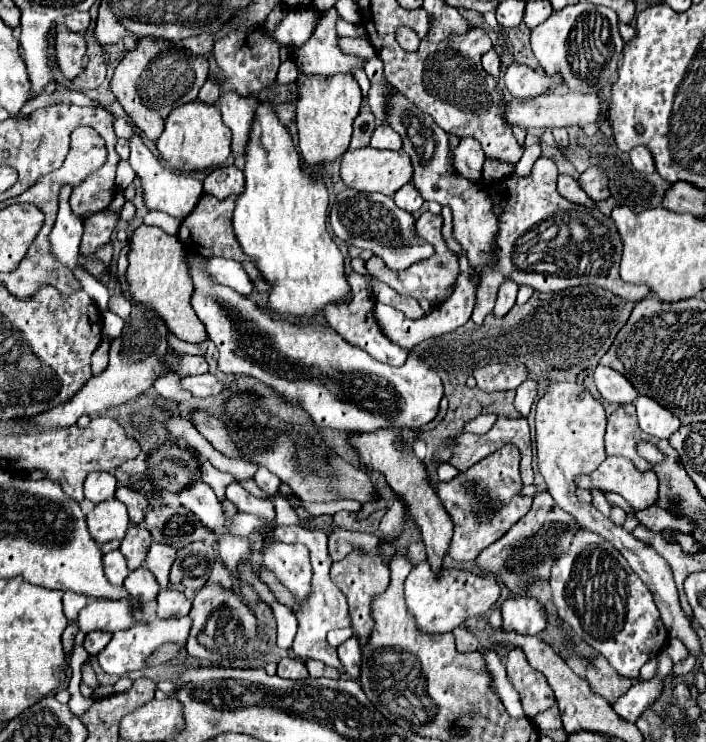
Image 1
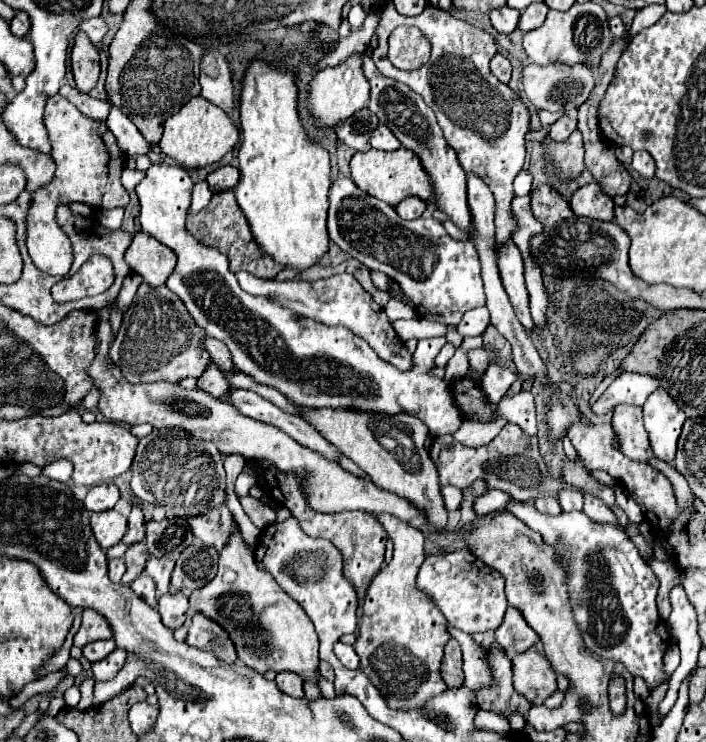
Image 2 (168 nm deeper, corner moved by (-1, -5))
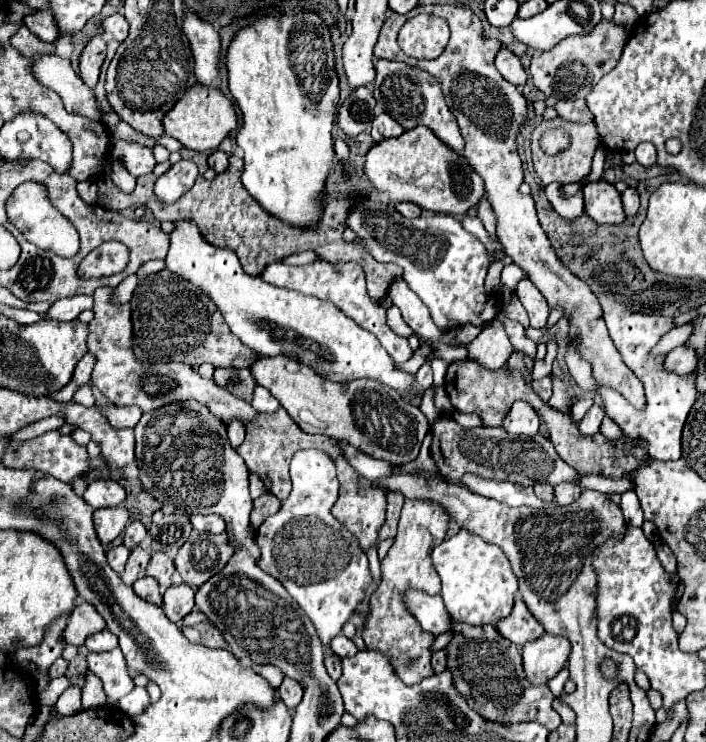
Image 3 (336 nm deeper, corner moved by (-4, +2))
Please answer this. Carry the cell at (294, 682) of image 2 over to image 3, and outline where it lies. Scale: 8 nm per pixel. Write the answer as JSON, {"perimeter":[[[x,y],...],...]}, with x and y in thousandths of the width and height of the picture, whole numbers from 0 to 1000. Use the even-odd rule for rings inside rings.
{"perimeter":[[[404,912],[401,920],[398,920],[398,926],[395,926],[395,937],[404,945],[404,950],[409,956],[415,956],[426,945],[426,939],[429,939],[429,926],[418,915]]]}

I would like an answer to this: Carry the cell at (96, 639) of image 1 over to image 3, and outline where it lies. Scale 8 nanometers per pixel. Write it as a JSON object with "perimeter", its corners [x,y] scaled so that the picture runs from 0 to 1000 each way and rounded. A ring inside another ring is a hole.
{"perimeter":[[[152,848],[140,850],[137,856],[126,856],[120,861],[120,872],[126,877],[135,877],[135,880],[146,880],[146,877],[157,877],[166,872],[166,858],[160,853],[154,853]]]}

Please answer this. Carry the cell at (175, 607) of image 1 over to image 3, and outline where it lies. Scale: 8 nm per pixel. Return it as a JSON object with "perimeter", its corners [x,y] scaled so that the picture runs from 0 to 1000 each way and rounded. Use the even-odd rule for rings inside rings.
{"perimeter":[[[251,788],[251,791],[239,791],[231,802],[231,823],[239,832],[239,837],[245,840],[256,840],[259,832],[265,826],[271,826],[273,821],[273,802],[276,794],[271,794],[268,788]]]}

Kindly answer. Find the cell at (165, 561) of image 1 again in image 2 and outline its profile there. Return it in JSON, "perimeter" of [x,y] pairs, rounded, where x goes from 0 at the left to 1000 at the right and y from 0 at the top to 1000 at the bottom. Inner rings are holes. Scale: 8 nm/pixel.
{"perimeter":[[[212,752],[204,771],[221,784],[224,798],[235,801],[238,798],[238,787],[241,787],[241,774],[244,774],[246,757],[235,755],[235,752]]]}

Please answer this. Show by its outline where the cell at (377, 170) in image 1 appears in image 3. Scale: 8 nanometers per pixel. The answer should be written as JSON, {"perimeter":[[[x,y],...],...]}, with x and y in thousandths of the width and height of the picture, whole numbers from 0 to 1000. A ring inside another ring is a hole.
{"perimeter":[[[599,168],[574,177],[568,185],[534,193],[517,209],[517,236],[531,255],[548,260],[557,274],[579,271],[596,282],[633,290],[659,290],[687,260],[687,247],[659,212],[642,206],[642,201],[636,201],[610,174]]]}

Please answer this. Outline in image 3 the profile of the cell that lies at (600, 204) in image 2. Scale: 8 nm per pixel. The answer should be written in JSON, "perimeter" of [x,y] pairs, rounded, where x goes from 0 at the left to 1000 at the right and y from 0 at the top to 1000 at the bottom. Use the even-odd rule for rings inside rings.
{"perimeter":[[[840,244],[826,252],[829,287],[846,303],[880,303],[885,284],[880,276],[877,257],[860,244]]]}

